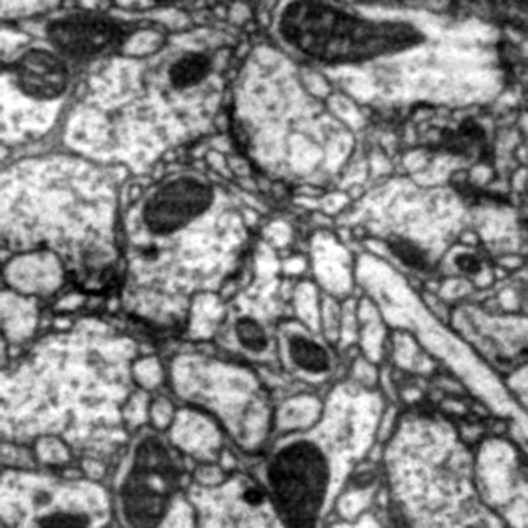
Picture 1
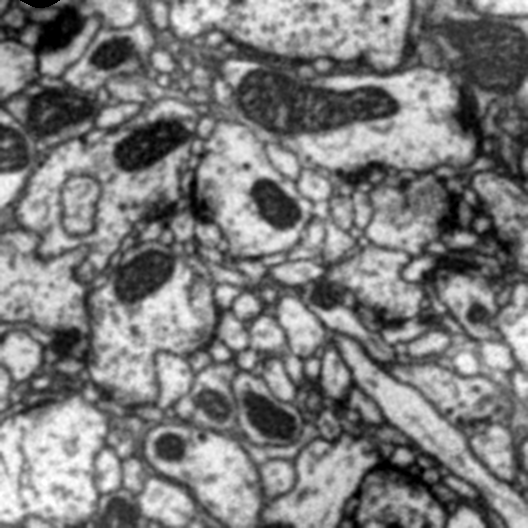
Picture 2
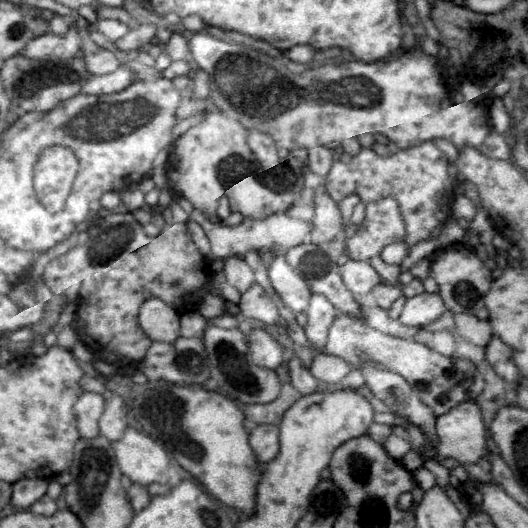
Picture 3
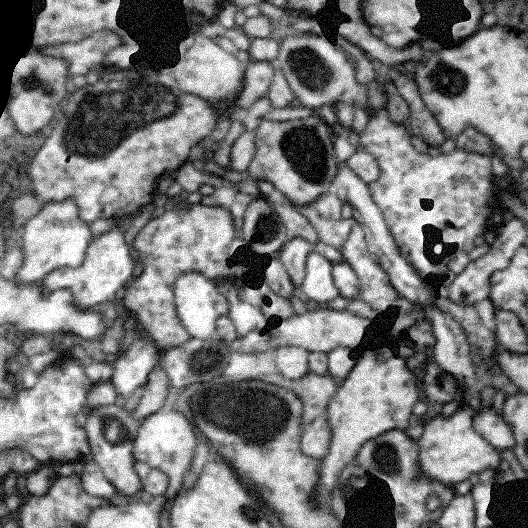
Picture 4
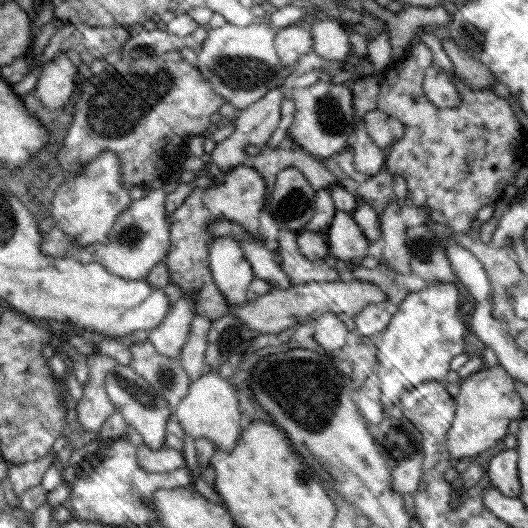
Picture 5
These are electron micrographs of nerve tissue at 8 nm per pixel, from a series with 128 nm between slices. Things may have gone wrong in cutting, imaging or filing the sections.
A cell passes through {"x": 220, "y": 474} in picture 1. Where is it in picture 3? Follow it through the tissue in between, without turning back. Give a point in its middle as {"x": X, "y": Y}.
{"x": 138, "y": 494}

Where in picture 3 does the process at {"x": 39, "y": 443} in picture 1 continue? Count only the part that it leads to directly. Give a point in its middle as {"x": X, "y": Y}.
{"x": 26, "y": 492}

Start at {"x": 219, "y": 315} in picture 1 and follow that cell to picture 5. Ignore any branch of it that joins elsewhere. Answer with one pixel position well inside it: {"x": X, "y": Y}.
{"x": 229, "y": 267}

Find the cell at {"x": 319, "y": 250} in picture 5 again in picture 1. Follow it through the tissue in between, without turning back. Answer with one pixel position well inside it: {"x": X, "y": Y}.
{"x": 279, "y": 234}

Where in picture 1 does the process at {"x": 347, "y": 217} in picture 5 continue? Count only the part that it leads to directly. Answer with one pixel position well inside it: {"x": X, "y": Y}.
{"x": 332, "y": 265}

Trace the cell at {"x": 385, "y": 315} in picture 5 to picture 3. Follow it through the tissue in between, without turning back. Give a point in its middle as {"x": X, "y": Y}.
{"x": 325, "y": 367}

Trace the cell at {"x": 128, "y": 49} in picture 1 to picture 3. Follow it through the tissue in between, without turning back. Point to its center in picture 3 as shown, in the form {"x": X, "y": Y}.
{"x": 109, "y": 85}

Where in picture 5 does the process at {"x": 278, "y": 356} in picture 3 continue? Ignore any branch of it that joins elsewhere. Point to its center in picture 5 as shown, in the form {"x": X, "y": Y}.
{"x": 329, "y": 331}

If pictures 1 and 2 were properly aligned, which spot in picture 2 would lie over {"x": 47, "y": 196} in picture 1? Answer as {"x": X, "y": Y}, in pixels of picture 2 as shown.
{"x": 12, "y": 274}

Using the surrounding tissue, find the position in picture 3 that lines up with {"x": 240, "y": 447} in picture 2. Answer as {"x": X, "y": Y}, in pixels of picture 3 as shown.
{"x": 222, "y": 411}

